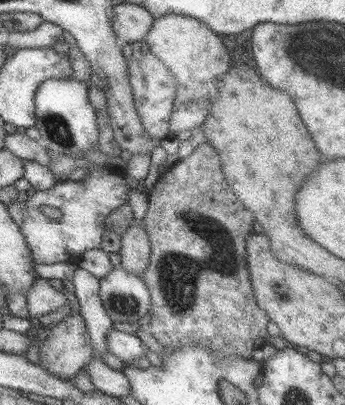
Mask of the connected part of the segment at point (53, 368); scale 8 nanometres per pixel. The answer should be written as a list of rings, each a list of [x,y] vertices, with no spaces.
[[[75,301],[72,303],[71,314],[63,318],[58,324],[50,326],[47,333],[48,336],[40,347],[42,361],[39,366],[43,365],[43,368],[50,373],[57,374],[57,376],[62,376],[63,378],[74,378],[89,361],[95,358],[93,341],[89,338],[85,319],[82,317],[79,306],[76,305]]]

